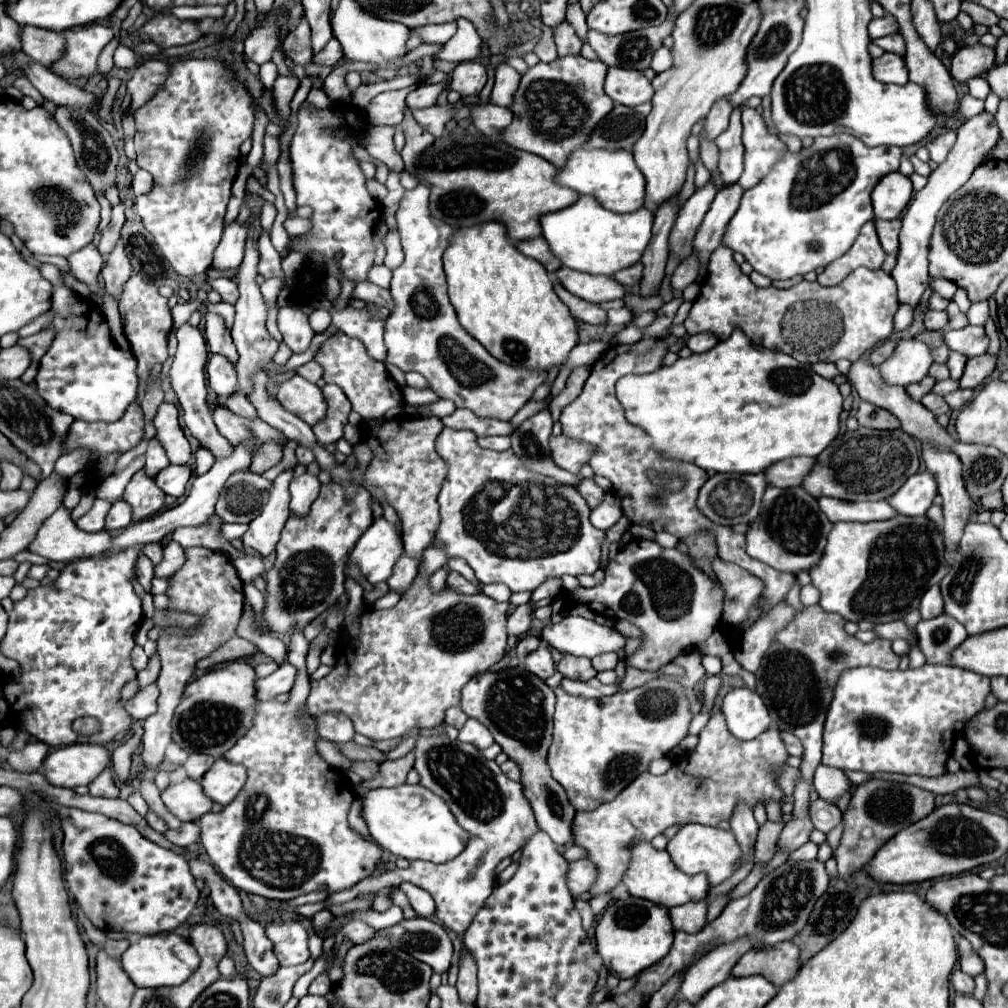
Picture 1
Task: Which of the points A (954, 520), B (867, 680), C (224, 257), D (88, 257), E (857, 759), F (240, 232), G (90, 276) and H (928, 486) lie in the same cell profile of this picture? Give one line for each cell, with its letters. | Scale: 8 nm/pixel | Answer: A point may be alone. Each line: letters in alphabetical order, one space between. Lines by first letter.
A
B E
C F
D G
H

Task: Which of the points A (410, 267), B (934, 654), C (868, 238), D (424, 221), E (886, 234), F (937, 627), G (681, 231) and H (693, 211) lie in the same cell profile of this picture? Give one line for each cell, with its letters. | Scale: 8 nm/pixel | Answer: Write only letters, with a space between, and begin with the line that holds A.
A D
B F
C
E
G H

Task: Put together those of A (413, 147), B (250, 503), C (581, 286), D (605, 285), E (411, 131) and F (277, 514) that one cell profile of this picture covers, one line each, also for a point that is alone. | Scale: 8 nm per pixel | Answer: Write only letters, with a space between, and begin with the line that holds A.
A E
B
C D
F

